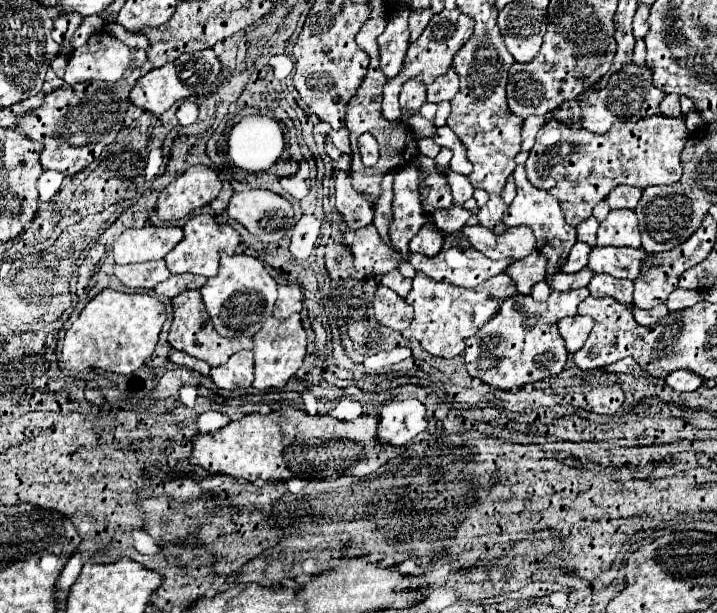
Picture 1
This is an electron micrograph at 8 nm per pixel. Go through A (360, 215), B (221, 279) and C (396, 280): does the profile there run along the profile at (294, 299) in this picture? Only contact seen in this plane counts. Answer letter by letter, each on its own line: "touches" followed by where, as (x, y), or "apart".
A: apart
B: touches (275, 300)
C: apart

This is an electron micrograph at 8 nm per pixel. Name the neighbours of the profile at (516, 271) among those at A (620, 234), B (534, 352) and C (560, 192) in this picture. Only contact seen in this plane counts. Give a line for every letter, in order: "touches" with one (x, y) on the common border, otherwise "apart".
A: apart
B: touches (522, 294)
C: apart

